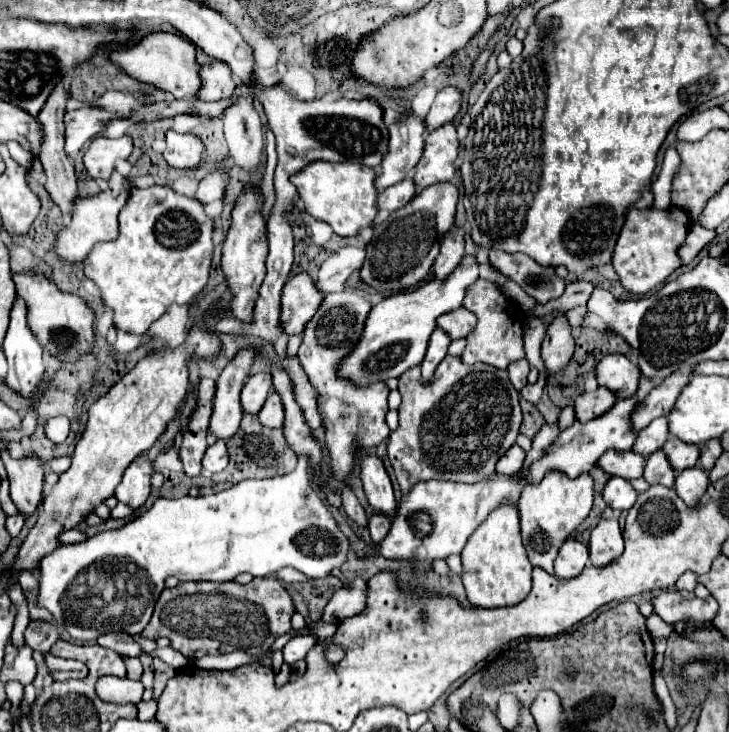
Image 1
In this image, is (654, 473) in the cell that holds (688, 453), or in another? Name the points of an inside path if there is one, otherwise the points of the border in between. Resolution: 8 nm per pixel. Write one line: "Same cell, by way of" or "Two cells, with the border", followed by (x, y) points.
Two cells, with the border (662, 449), (666, 453), (666, 456), (668, 457), (668, 460), (670, 461), (672, 468), (674, 468), (674, 470), (677, 473)

